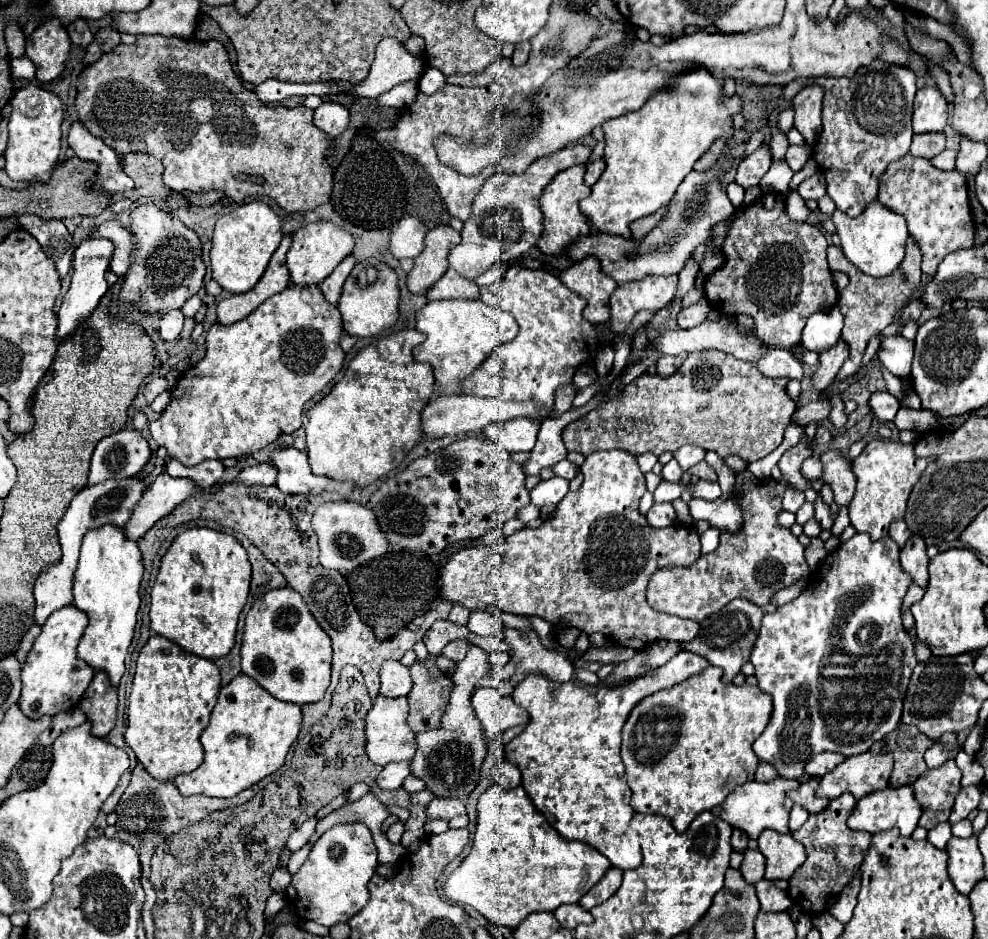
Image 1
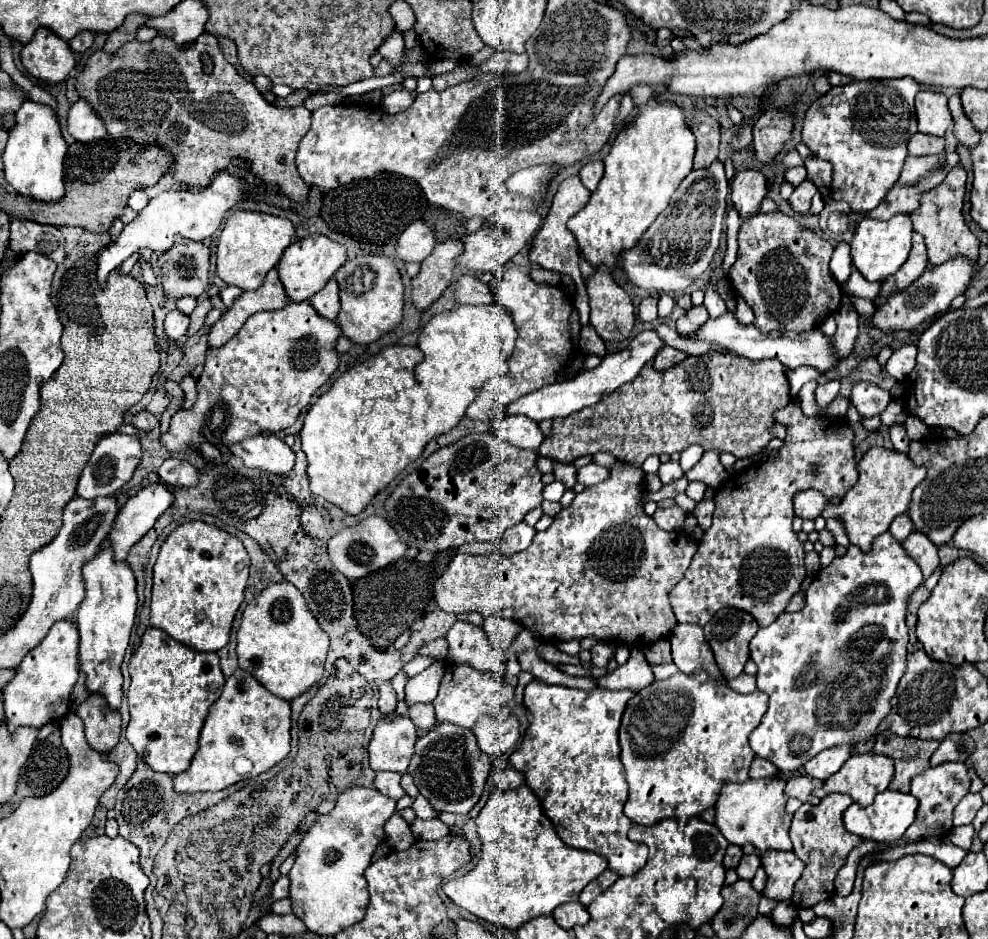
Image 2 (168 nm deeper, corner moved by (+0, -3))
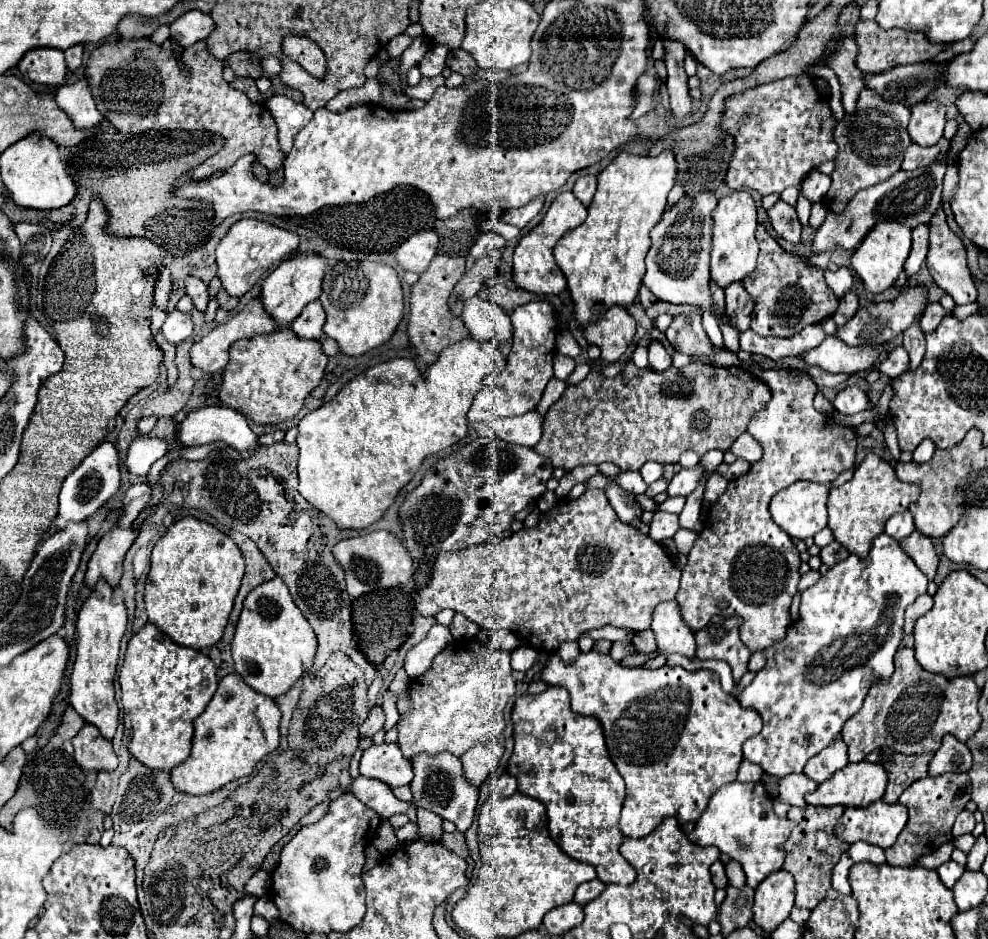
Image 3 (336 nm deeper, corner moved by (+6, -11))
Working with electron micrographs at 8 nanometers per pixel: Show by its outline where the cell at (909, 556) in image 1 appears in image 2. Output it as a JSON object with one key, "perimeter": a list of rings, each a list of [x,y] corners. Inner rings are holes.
{"perimeter":[[[912,532],[904,542],[902,542],[904,550],[918,562],[918,566],[922,568],[924,578],[928,578],[936,568],[938,568],[938,548],[928,540],[928,536],[924,536],[922,532]]]}

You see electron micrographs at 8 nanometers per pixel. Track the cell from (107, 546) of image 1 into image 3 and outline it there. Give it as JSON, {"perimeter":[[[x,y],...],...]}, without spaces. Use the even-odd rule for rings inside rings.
{"perimeter":[[[98,580],[78,612],[78,654],[70,678],[70,704],[88,722],[94,724],[108,740],[114,738],[118,726],[118,706],[114,700],[114,674],[118,664],[120,640],[126,632],[126,604],[114,600],[114,588],[106,580]]]}

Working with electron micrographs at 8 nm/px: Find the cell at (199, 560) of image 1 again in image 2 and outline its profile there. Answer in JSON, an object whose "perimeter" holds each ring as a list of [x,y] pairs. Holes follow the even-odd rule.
{"perimeter":[[[202,520],[180,524],[164,540],[154,564],[150,624],[200,652],[224,648],[236,610],[244,600],[248,566],[248,554],[236,536]]]}

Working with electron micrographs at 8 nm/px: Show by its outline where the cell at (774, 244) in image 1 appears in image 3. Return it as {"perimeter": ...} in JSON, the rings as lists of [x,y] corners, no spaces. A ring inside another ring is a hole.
{"perimeter":[[[758,224],[756,240],[760,246],[758,264],[756,270],[742,280],[742,286],[746,288],[746,292],[750,292],[754,300],[750,328],[758,336],[790,338],[806,326],[820,324],[836,312],[838,298],[828,288],[822,268],[810,264],[806,256],[798,256],[780,248],[780,244],[768,234],[764,224]]]}

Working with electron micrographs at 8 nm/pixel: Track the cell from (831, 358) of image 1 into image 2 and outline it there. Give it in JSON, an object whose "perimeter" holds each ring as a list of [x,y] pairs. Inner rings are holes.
{"perimeter":[[[840,306],[840,312],[834,314],[838,328],[834,334],[834,348],[840,352],[842,358],[846,358],[856,342],[858,336],[858,312],[852,306]]]}

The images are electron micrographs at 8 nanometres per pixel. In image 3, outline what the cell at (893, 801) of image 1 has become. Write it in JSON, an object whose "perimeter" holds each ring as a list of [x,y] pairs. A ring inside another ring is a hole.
{"perimeter":[[[878,800],[868,808],[846,808],[834,828],[834,836],[848,844],[862,840],[880,848],[888,848],[896,842],[906,822],[908,808],[904,804],[886,804],[884,800]]]}

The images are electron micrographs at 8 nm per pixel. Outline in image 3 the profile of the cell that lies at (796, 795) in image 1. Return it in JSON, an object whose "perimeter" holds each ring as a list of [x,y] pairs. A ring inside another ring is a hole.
{"perimeter":[[[794,774],[794,776],[784,776],[780,780],[780,800],[790,804],[790,806],[798,806],[798,808],[806,808],[804,796],[808,792],[816,790],[816,782],[812,782],[806,774]]]}

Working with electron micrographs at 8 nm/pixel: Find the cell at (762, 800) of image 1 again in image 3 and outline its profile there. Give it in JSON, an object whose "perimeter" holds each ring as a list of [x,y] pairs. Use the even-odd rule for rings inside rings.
{"perimeter":[[[732,782],[722,786],[712,798],[696,828],[688,834],[700,846],[716,846],[720,852],[732,856],[748,878],[748,886],[756,888],[768,874],[780,870],[784,866],[784,850],[782,844],[788,840],[794,828],[792,820],[782,820],[774,812],[774,800],[766,794],[764,786],[758,784],[742,784]]]}

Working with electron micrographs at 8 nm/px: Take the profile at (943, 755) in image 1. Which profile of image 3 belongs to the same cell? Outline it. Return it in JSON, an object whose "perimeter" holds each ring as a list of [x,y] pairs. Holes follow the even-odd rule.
{"perimeter":[[[946,734],[942,740],[940,750],[934,754],[928,776],[938,776],[944,772],[968,772],[972,766],[972,754],[964,742],[960,742],[956,736]]]}

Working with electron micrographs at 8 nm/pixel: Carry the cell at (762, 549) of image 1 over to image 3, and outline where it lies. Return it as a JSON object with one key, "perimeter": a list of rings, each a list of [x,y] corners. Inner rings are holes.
{"perimeter":[[[766,370],[762,374],[762,380],[770,384],[770,390],[774,392],[774,398],[762,412],[754,414],[754,420],[750,420],[748,432],[762,444],[764,458],[754,462],[752,468],[740,476],[728,482],[726,492],[716,500],[716,504],[710,506],[704,530],[700,538],[696,540],[696,546],[688,554],[688,562],[682,570],[680,590],[676,596],[678,610],[682,614],[684,624],[698,632],[706,626],[710,616],[722,614],[722,616],[740,616],[742,618],[742,642],[752,650],[768,648],[770,644],[782,640],[786,628],[790,626],[790,602],[792,596],[798,592],[798,566],[800,566],[800,552],[796,550],[794,542],[782,528],[772,520],[770,516],[770,500],[780,490],[792,486],[798,480],[816,482],[816,484],[830,484],[836,480],[842,472],[854,468],[854,456],[856,456],[856,432],[854,428],[840,426],[832,420],[828,414],[820,414],[812,406],[812,398],[818,392],[816,384],[810,376],[802,376],[800,380],[794,380],[786,370]],[[726,600],[728,606],[720,608],[718,604]]]}

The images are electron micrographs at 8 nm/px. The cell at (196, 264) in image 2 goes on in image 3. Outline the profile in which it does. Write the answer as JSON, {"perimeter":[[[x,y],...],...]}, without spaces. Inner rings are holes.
{"perimeter":[[[186,278],[186,296],[190,296],[190,300],[194,302],[194,306],[204,312],[206,304],[208,304],[208,286],[198,280],[198,278]]]}

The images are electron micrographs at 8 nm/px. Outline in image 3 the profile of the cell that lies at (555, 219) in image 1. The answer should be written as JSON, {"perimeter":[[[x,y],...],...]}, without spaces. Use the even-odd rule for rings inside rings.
{"perimeter":[[[560,192],[554,202],[550,204],[548,212],[544,214],[542,222],[534,226],[524,238],[520,238],[516,250],[514,250],[514,282],[518,288],[524,288],[534,294],[560,294],[566,290],[568,282],[564,274],[560,272],[556,258],[554,258],[554,246],[562,238],[564,232],[580,226],[586,220],[586,206],[576,200],[572,192]]]}

